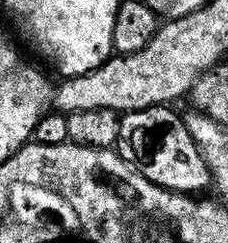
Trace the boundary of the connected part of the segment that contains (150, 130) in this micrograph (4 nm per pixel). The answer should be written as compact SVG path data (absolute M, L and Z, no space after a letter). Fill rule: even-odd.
M152 110L131 111L121 119L117 134L120 150L124 158L135 168L138 176L146 184L165 188L171 192L195 193L211 183L210 169L201 160L197 145L189 135L180 118L173 119L169 127L157 123Z

